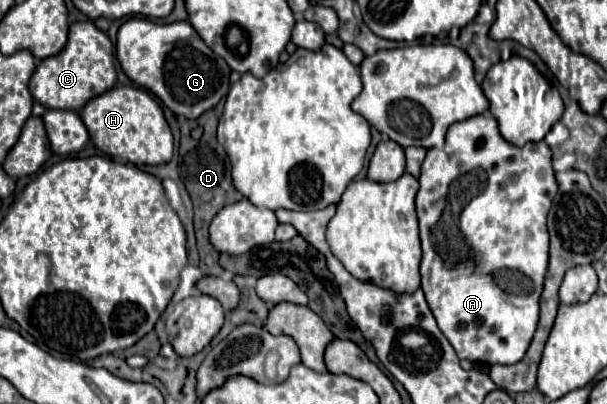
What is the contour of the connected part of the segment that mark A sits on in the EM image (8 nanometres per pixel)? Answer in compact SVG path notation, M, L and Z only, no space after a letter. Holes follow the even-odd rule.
M476 115L470 117L466 121L454 123L448 133L446 133L446 143L442 149L428 149L426 161L422 163L422 175L420 175L420 191L416 195L416 209L418 209L418 221L420 221L420 241L422 241L422 265L420 265L420 273L422 273L422 291L426 295L428 307L440 327L440 331L444 333L444 337L450 341L450 345L454 347L456 355L460 359L470 359L476 363L486 363L486 365L514 365L518 363L532 337L534 331L538 327L538 313L540 313L540 295L544 289L544 275L548 269L548 229L546 229L546 217L552 205L552 199L558 193L558 183L554 177L554 169L552 169L552 151L550 147L540 141L540 143L526 143L524 149L510 145L508 141L504 141L504 137L498 131L498 123L494 121L494 117L490 115ZM468 177L468 183L458 183L458 179Z

